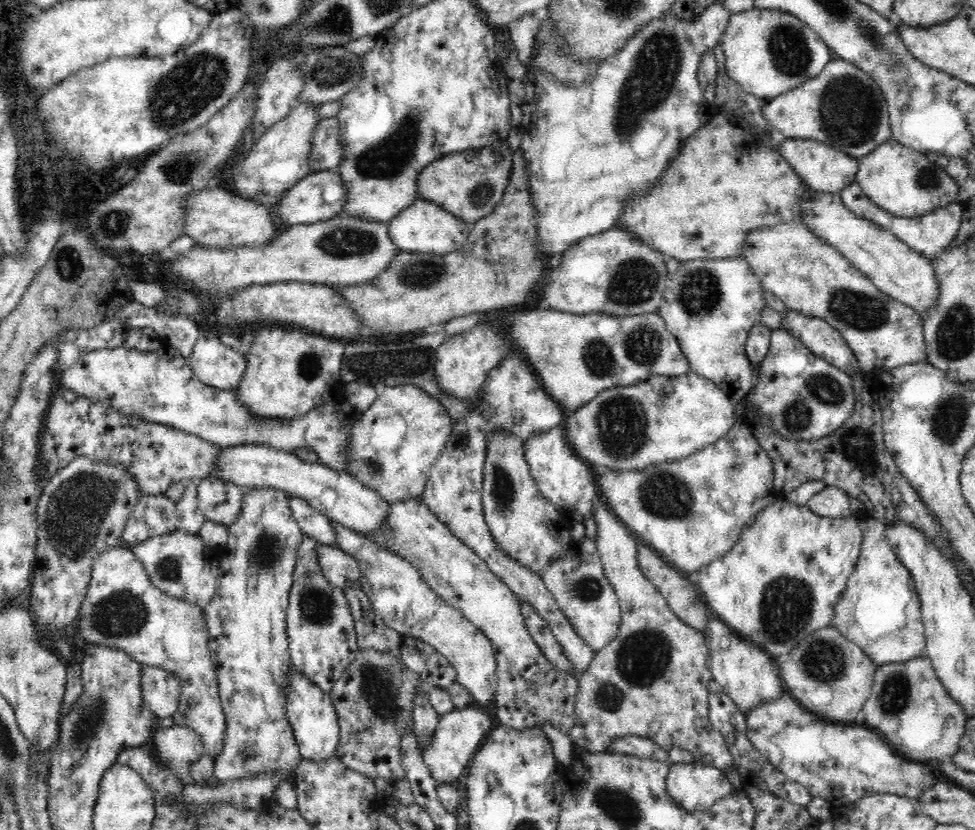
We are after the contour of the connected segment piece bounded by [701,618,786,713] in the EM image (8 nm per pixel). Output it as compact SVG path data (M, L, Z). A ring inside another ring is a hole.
M709 618L707 627L702 629L701 633L707 639L710 653L707 667L713 680L743 713L766 702L772 702L786 692L779 676L778 664L774 664L772 656L750 640L737 635L725 622Z

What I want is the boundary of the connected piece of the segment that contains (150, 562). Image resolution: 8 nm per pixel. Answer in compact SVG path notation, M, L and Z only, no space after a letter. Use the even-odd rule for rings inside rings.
M179 528L174 532L150 537L130 547L136 559L145 567L156 589L181 601L198 605L203 609L216 594L219 585L220 558L202 537L188 534Z

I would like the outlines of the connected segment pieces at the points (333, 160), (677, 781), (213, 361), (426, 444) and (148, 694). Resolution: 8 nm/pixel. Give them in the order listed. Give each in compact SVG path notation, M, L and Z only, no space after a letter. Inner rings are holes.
M336 117L318 120L318 126L312 138L312 154L318 154L318 160L310 164L313 172L334 169L342 162L344 151L342 151Z
M698 760L673 763L667 779L667 793L688 811L705 811L734 791L724 771Z
M200 337L188 362L194 374L208 386L236 391L247 369L247 357L218 338Z
M416 385L385 387L372 406L354 423L349 435L347 453L349 470L346 471L365 486L376 490L391 506L408 498L419 499L424 494L432 466L436 464L445 445L451 438L453 421L443 404Z
M142 665L140 685L145 705L158 718L172 717L180 702L180 681L163 668Z

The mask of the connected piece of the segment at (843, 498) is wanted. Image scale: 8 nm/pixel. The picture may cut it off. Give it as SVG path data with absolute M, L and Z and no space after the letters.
M828 485L806 505L814 514L826 518L848 518L852 515L849 495L836 486Z

